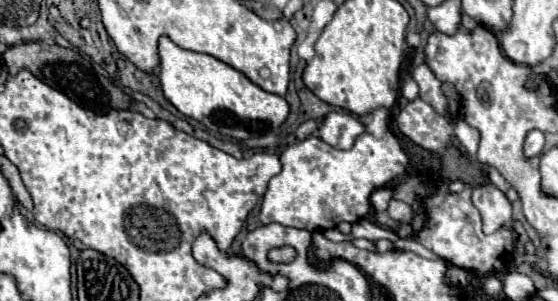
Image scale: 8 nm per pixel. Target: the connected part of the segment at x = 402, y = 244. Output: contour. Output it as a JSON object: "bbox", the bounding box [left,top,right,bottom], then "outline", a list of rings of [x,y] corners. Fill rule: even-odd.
{"bbox":[394,240,438,260],"outline":[[[398,240],[394,246],[400,248],[400,250],[412,250],[412,252],[416,252],[416,254],[420,254],[420,256],[424,256],[424,258],[430,258],[430,260],[438,258],[434,252],[430,252],[428,248],[424,248],[424,246],[418,244],[416,240]]]}

